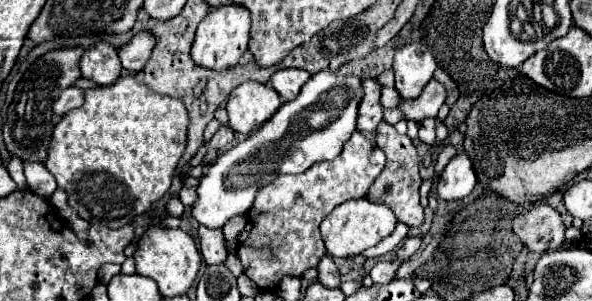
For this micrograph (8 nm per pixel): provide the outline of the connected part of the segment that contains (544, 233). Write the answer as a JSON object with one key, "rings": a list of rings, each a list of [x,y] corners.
{"rings":[[[539,204],[513,220],[515,236],[533,252],[555,250],[565,240],[565,226],[557,210],[549,204]]]}

